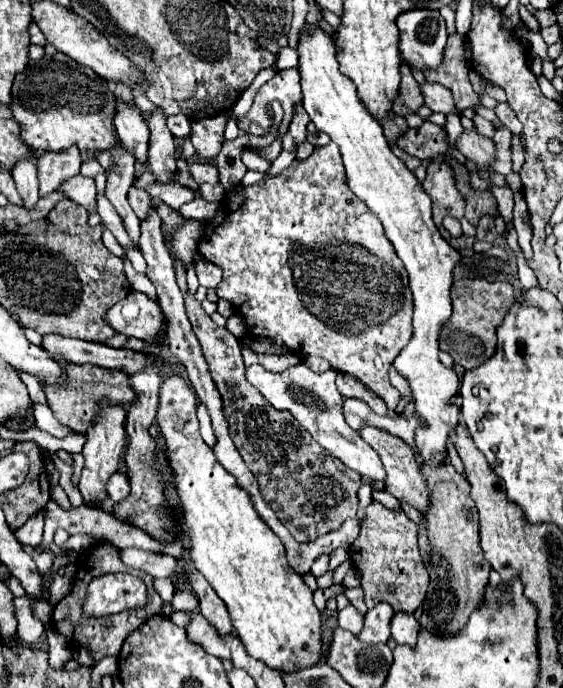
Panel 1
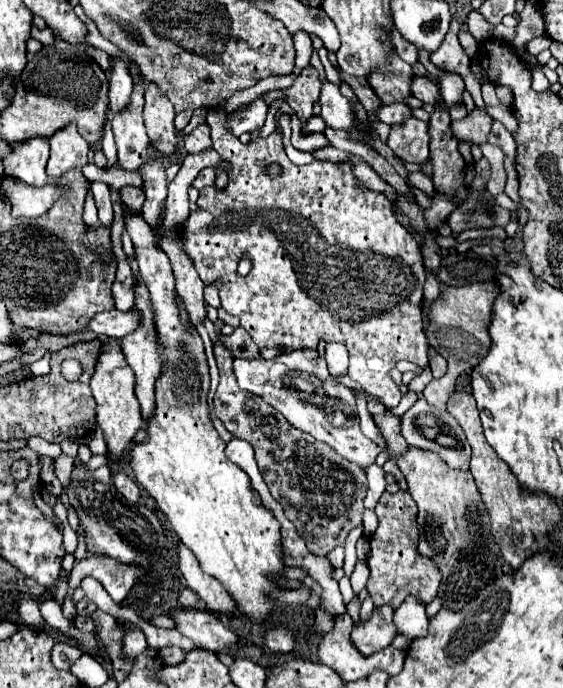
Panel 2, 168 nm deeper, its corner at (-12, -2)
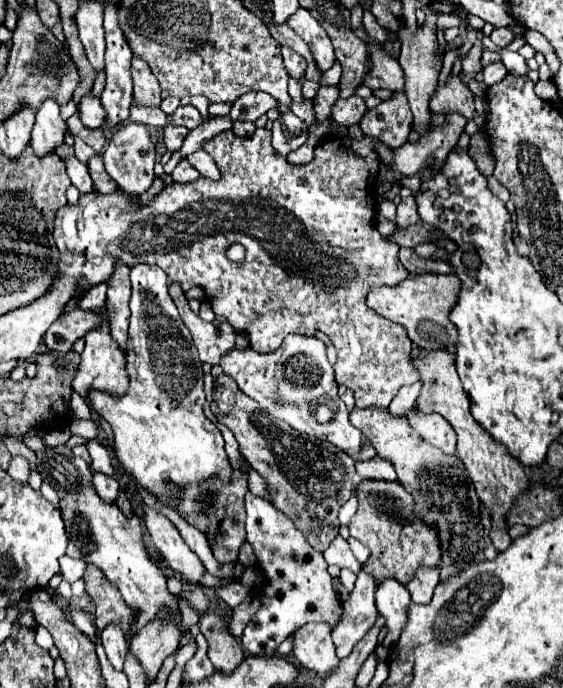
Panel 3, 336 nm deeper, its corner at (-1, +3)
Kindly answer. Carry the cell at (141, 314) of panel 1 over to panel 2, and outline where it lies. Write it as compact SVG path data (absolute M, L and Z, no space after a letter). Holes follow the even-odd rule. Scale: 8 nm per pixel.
M108 310L108 312L96 314L90 320L88 330L98 336L102 334L108 338L122 338L124 334L130 334L132 330L136 330L136 324L140 324L140 318L136 318L136 310L128 310L128 312Z

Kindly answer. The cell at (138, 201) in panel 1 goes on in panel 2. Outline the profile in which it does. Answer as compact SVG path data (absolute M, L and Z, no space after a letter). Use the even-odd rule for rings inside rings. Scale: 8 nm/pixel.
M124 186L124 188L120 188L120 196L122 196L122 202L128 208L134 208L134 210L140 210L142 208L144 194L142 194L140 188L136 188L136 186Z

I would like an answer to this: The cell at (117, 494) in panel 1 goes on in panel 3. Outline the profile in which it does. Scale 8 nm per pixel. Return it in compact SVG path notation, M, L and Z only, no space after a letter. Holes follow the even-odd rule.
M93 473L93 485L97 489L97 493L101 495L101 499L115 503L119 497L119 483L115 477L105 475L105 473Z

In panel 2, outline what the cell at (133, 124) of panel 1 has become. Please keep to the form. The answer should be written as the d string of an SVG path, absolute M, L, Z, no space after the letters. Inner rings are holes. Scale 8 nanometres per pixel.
M110 56L110 88L108 88L108 98L110 98L110 110L120 112L124 104L128 104L128 98L132 94L132 76L126 68L126 62L120 56Z

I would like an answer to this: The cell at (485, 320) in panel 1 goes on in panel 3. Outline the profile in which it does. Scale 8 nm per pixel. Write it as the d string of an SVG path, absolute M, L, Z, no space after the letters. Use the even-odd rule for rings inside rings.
M415 275L407 277L397 287L379 287L371 289L367 295L367 305L375 309L379 315L401 323L409 339L417 343L421 349L449 349L453 351L457 347L457 327L449 321L449 313L453 305L457 305L457 293L461 291L461 283L457 281L457 275Z

